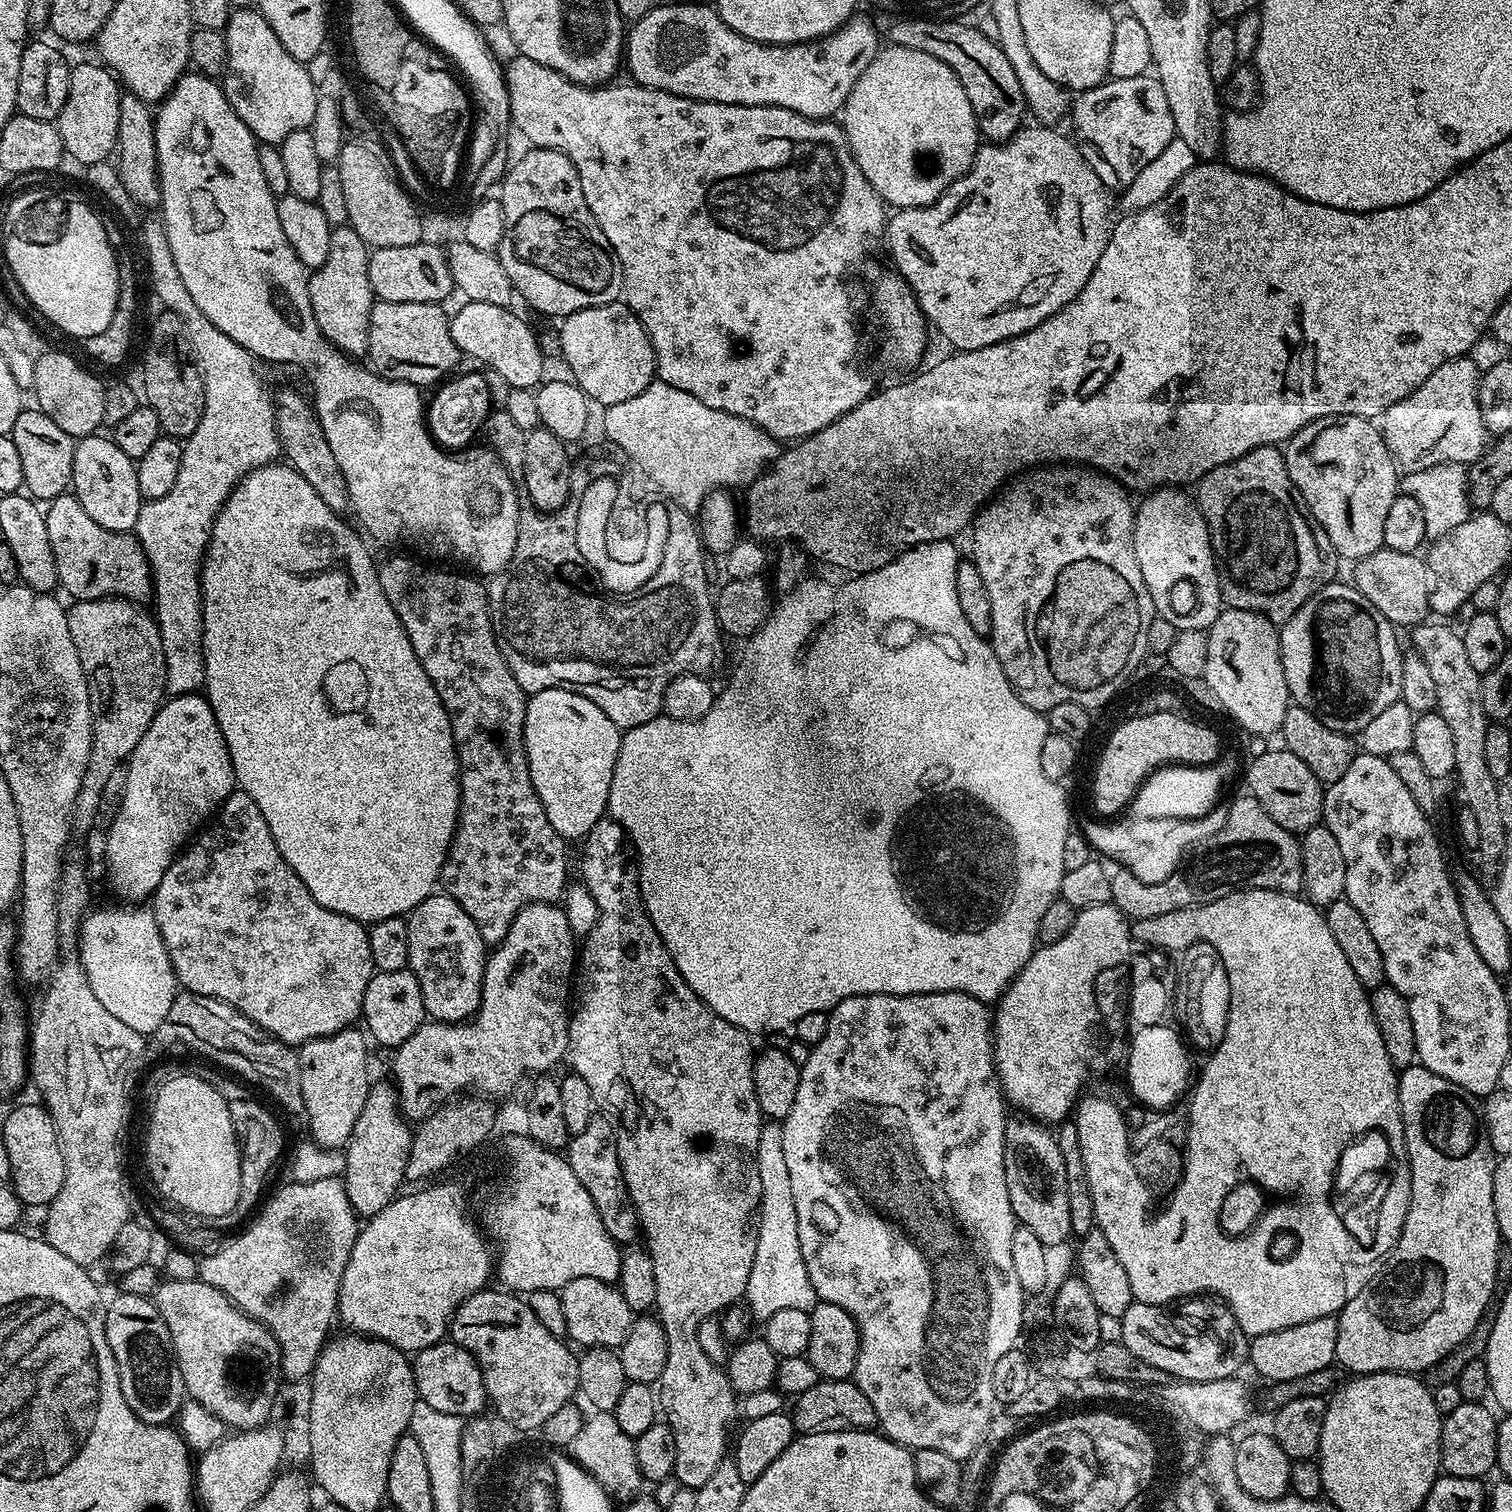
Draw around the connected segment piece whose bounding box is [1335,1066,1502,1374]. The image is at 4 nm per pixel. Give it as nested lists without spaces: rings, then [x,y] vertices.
[[[1413,1066],[1403,1069],[1398,1076],[1398,1102],[1400,1103],[1400,1117],[1404,1123],[1404,1144],[1408,1148],[1408,1169],[1412,1175],[1412,1197],[1408,1203],[1406,1222],[1400,1231],[1400,1237],[1392,1251],[1383,1261],[1380,1272],[1360,1293],[1353,1295],[1348,1303],[1340,1309],[1336,1321],[1338,1338],[1336,1339],[1335,1363],[1341,1369],[1349,1368],[1352,1374],[1367,1374],[1370,1372],[1407,1372],[1409,1374],[1423,1374],[1433,1368],[1446,1354],[1450,1354],[1464,1341],[1478,1326],[1478,1322],[1489,1311],[1490,1302],[1493,1303],[1492,1291],[1496,1285],[1496,1259],[1502,1247],[1498,1222],[1494,1214],[1494,1170],[1496,1169],[1496,1151],[1490,1146],[1488,1131],[1484,1125],[1481,1101],[1474,1094],[1470,1094],[1462,1086],[1434,1074],[1423,1066]]]

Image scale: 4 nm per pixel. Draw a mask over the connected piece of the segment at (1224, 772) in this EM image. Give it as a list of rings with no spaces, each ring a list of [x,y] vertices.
[[[1225,758],[1217,759],[1207,766],[1165,766],[1156,769],[1136,791],[1136,797],[1126,809],[1126,816],[1129,821],[1138,819],[1194,819],[1196,817],[1207,817],[1207,812],[1216,804],[1216,799],[1220,796],[1220,787],[1224,784],[1224,779],[1232,772],[1232,764]]]

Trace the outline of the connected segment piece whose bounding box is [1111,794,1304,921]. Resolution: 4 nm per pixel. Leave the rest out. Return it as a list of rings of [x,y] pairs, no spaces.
[[[1243,794],[1228,808],[1228,817],[1220,829],[1209,831],[1208,837],[1184,856],[1182,863],[1165,881],[1142,882],[1127,870],[1116,870],[1112,877],[1112,903],[1133,921],[1142,918],[1158,918],[1158,914],[1170,914],[1170,910],[1193,908],[1195,904],[1209,904],[1218,898],[1226,898],[1231,892],[1243,892],[1245,888],[1265,888],[1275,892],[1299,893],[1304,886],[1304,858],[1300,853],[1301,841],[1286,831],[1251,794]]]

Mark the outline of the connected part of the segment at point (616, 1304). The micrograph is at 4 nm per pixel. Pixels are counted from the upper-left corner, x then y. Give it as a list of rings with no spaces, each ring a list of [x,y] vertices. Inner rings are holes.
[[[574,1278],[574,1282],[566,1282],[559,1293],[562,1314],[566,1314],[567,1339],[573,1345],[585,1344],[584,1348],[588,1350],[619,1349],[630,1334],[634,1314],[630,1306],[626,1306],[626,1298],[622,1298],[616,1284],[607,1284],[598,1278]]]

